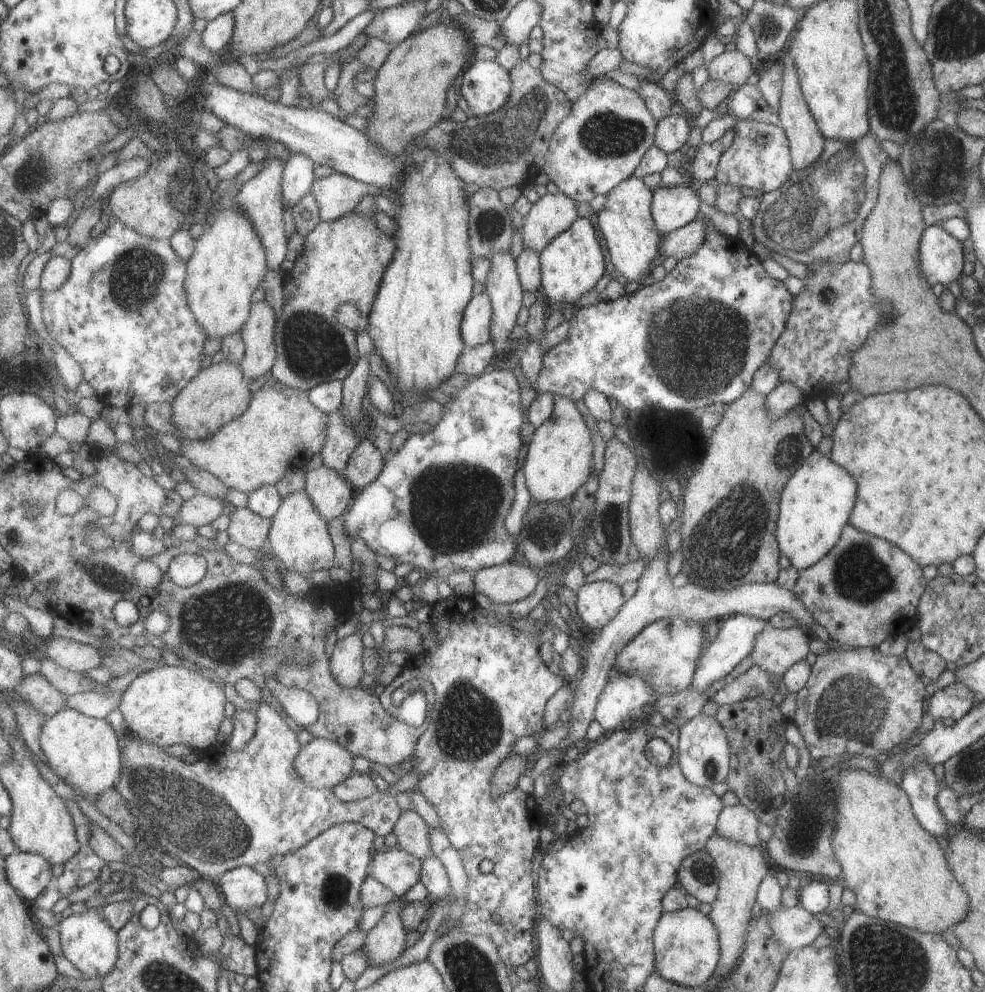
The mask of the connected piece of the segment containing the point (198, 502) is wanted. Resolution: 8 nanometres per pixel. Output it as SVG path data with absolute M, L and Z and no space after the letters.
M201 493L185 500L180 514L175 517L176 522L190 524L196 529L216 522L222 514L229 514L231 507L222 499Z

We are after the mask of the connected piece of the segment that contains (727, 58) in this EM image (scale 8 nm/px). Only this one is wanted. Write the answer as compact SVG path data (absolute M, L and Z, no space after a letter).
M736 49L732 52L723 52L706 65L709 78L741 87L746 84L748 77L753 74L752 62L748 56Z

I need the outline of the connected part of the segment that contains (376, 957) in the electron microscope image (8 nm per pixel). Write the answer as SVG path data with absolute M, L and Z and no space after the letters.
M397 897L378 928L368 933L362 948L370 966L379 968L389 963L396 964L396 960L408 949L408 930L402 918L407 903L406 897Z

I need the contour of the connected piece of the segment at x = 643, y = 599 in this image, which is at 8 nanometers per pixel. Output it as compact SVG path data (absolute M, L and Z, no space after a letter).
M662 552L658 558L650 562L644 574L636 581L633 588L634 596L627 600L620 612L602 630L597 631L588 644L588 650L583 653L582 659L585 666L584 678L576 685L576 700L572 709L573 717L566 725L569 736L576 743L583 743L588 736L588 725L594 720L594 712L599 694L608 682L608 672L618 656L618 652L630 642L632 638L651 622L663 618L686 618L703 622L707 620L724 620L734 614L750 614L756 618L768 621L775 614L790 612L798 626L812 634L812 626L816 623L814 616L806 610L806 606L798 600L792 591L778 586L776 583L748 583L738 588L722 590L722 588L704 588L697 583L688 583L686 588L676 587L668 575L668 552Z

